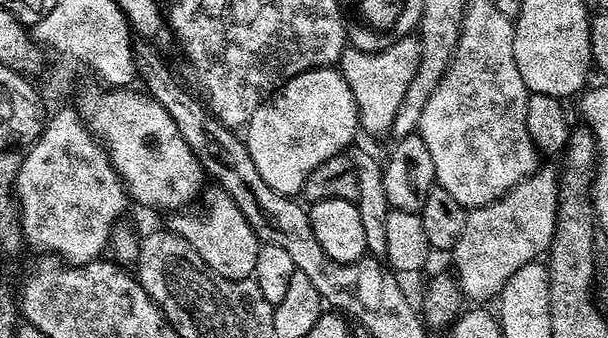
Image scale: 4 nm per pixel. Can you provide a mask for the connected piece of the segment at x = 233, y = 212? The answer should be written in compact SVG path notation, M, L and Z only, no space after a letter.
M212 184L203 191L202 203L204 202L204 207L201 208L200 214L188 214L189 212L176 212L171 215L172 223L170 223L170 229L173 234L178 235L182 240L186 240L186 244L190 244L190 248L194 248L194 252L198 252L198 256L203 260L205 264L208 265L209 270L218 272L223 276L223 278L229 278L232 282L243 282L245 280L251 279L254 275L254 264L258 264L258 252L260 251L262 243L260 242L258 236L255 234L253 228L247 223L246 217L243 216L242 212L238 208L238 204L221 188L220 185Z

